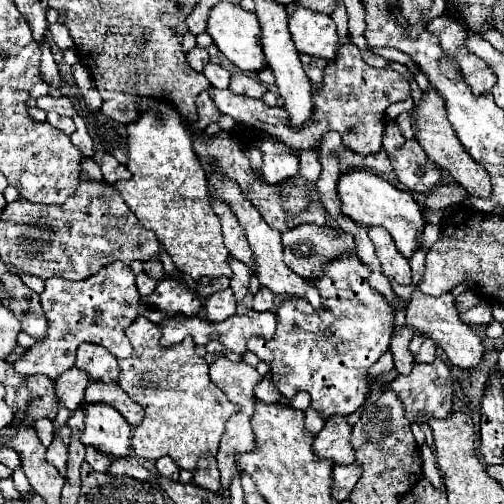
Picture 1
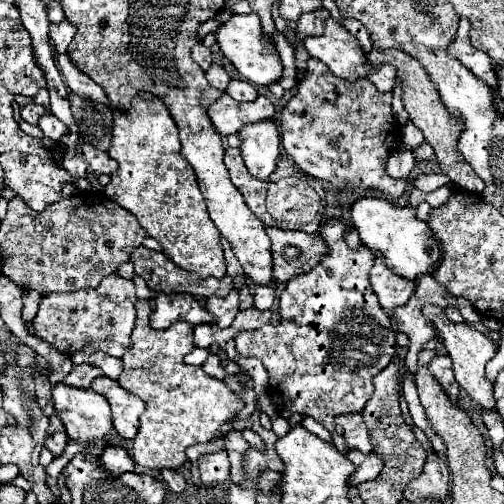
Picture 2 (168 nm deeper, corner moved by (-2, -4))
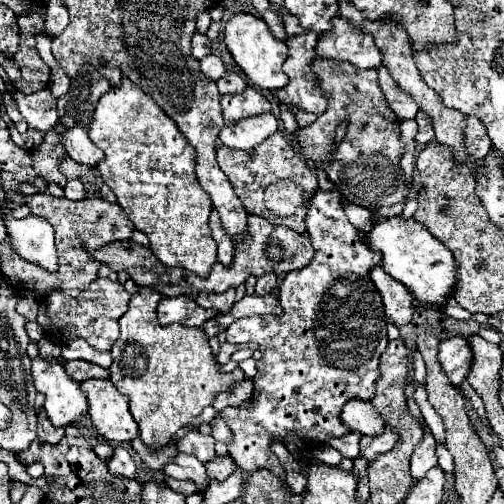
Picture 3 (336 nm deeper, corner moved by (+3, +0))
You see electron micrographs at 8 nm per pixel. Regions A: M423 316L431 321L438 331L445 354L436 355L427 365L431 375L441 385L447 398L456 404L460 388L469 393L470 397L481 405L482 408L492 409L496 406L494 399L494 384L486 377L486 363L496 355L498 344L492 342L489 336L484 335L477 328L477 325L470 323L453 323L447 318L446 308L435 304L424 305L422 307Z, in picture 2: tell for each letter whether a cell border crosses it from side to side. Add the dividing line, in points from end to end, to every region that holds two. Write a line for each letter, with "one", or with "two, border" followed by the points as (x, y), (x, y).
A: two, border (446, 353), (451, 362), (454, 379), (460, 387)

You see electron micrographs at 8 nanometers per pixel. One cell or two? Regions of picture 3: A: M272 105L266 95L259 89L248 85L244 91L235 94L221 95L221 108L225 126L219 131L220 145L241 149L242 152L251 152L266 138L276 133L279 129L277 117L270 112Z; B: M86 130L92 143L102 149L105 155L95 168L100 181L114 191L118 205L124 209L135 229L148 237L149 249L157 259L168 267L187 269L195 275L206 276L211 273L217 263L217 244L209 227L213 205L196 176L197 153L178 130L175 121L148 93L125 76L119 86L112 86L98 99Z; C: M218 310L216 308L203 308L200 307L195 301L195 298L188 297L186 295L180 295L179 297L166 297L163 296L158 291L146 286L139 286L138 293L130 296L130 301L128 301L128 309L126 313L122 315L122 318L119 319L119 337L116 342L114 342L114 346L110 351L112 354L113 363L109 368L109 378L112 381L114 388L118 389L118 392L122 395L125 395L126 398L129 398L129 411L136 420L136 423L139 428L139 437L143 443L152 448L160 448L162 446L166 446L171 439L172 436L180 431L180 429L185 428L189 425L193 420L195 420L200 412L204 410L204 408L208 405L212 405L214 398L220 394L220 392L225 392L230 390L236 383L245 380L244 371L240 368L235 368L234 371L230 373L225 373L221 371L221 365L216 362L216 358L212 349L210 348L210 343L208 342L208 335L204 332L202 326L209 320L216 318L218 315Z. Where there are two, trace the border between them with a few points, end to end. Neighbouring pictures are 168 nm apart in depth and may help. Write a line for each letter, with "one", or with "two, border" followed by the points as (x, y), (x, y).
A: two, border (269, 112), (246, 116), (236, 123), (225, 125)
B: one
C: two, border (163, 296), (156, 306), (156, 317), (160, 323), (180, 322), (187, 326), (201, 327)

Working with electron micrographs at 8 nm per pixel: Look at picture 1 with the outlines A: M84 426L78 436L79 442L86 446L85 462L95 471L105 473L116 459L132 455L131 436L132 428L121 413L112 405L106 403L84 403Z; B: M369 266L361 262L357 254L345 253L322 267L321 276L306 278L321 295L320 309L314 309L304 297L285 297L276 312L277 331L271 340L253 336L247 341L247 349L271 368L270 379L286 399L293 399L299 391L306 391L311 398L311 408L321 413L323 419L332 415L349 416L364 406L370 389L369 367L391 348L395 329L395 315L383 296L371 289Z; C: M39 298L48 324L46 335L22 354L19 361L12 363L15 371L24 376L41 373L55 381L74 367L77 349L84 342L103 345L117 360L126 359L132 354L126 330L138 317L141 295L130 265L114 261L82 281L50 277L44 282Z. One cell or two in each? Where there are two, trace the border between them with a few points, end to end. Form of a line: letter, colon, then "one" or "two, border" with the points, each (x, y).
A: two, border (86, 446), (91, 445), (107, 456), (116, 458)
B: one
C: one

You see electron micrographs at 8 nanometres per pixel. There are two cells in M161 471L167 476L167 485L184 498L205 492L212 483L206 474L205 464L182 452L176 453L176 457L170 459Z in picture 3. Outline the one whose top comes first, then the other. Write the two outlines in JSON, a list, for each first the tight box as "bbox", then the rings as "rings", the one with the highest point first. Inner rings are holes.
[{"bbox":[161,452,212,493],"rings":[[[182,452],[176,453],[176,457],[170,459],[161,471],[167,478],[194,481],[200,493],[205,492],[212,483],[209,481],[209,474],[206,474],[205,464],[202,464],[197,457]]]},{"bbox":[166,478,200,498],"rings":[[[166,478],[167,485],[175,491],[175,493],[182,494],[184,498],[189,495],[200,494],[200,490],[194,481],[190,480],[176,480],[174,478]]]}]

